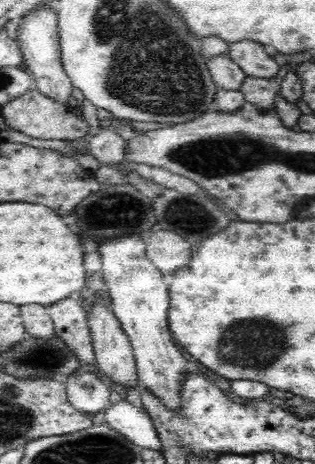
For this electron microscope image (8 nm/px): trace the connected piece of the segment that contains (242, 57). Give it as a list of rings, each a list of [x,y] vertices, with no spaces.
[[[241,40],[229,44],[228,55],[237,63],[247,75],[261,78],[274,78],[283,73],[275,59],[263,48],[259,42]]]

